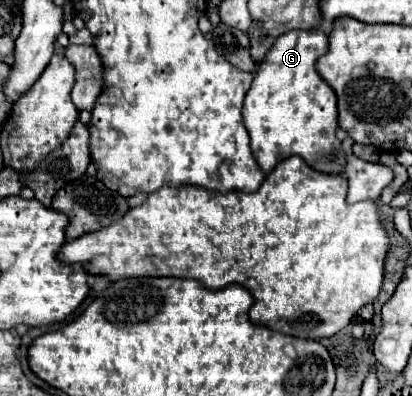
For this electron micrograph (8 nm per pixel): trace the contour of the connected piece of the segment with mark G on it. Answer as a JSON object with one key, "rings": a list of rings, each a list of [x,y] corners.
{"rings":[[[321,28],[313,30],[291,30],[277,38],[269,48],[265,58],[259,62],[251,88],[245,96],[243,122],[251,136],[251,150],[263,172],[271,172],[275,164],[289,156],[301,156],[311,168],[319,172],[339,174],[345,172],[345,154],[341,152],[341,142],[335,138],[337,130],[337,98],[333,88],[319,76],[315,62],[327,52],[329,38]]]}

